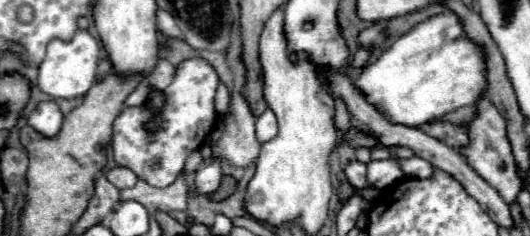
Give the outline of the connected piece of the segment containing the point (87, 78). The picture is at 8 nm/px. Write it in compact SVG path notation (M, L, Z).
M78 29L74 39L68 43L60 39L50 41L46 49L46 57L38 67L40 91L54 99L76 99L86 95L86 91L94 85L94 79L96 79L98 55L100 55L98 41L88 31L82 31L82 29Z

